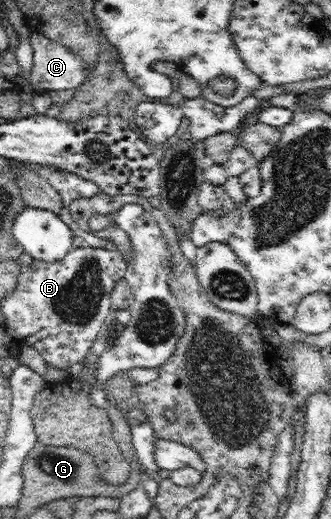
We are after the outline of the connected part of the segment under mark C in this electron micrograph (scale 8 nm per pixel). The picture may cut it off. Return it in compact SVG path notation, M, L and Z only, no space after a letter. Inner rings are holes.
M29 33L29 39L33 46L34 67L30 73L30 85L34 92L49 91L55 89L77 89L85 81L86 67L75 53L72 53L61 43L42 35L41 33Z

